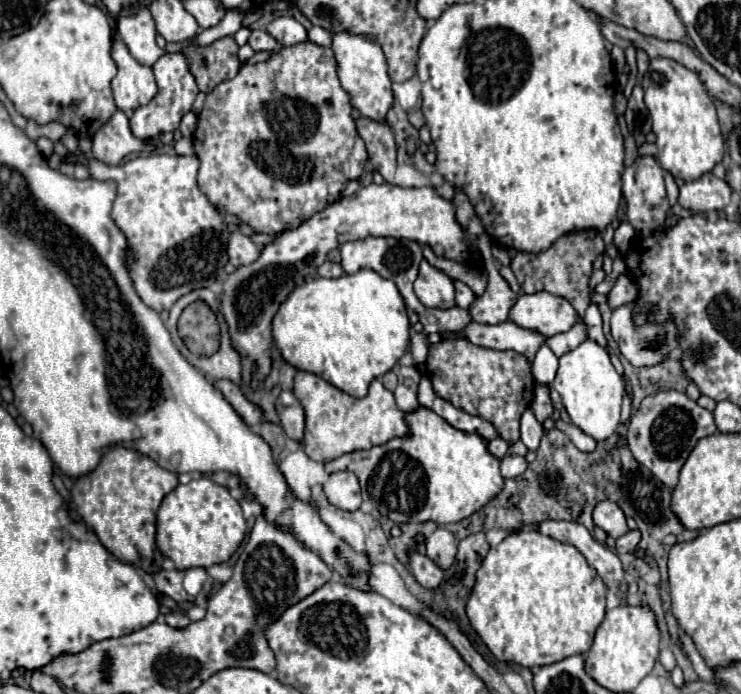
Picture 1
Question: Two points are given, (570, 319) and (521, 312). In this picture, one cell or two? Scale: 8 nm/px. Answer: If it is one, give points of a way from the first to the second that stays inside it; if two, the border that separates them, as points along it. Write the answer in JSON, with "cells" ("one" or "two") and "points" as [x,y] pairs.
{"cells":"one","points":[[553,319],[526,317]]}

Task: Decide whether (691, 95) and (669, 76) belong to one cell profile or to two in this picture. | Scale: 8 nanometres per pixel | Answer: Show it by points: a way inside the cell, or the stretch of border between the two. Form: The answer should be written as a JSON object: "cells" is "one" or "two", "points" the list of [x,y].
{"cells":"one","points":[[683,86]]}

